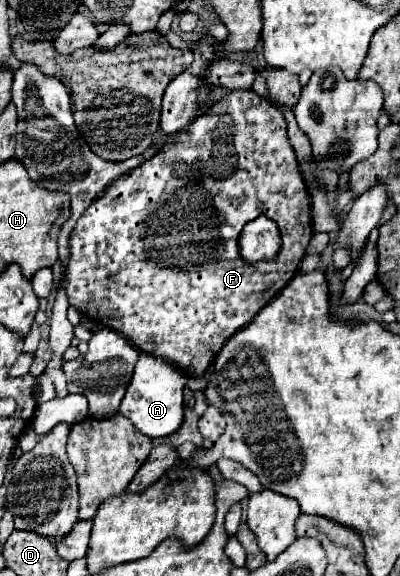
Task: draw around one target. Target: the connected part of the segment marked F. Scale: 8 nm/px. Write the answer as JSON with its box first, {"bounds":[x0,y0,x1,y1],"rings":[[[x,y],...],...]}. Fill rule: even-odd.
{"bounds":[64,91,312,377],"rings":[[[232,91],[232,93],[226,93],[222,101],[214,103],[204,115],[200,115],[190,125],[190,129],[178,137],[178,143],[172,143],[172,147],[168,147],[168,151],[164,149],[156,157],[144,161],[134,171],[118,177],[110,187],[106,187],[104,195],[98,197],[84,211],[84,215],[78,219],[78,223],[76,223],[76,227],[72,231],[72,239],[70,239],[70,247],[68,247],[70,249],[70,259],[68,259],[68,267],[64,267],[64,279],[68,279],[68,283],[64,283],[64,289],[66,289],[66,295],[68,295],[68,303],[72,307],[76,307],[92,323],[100,323],[104,327],[110,327],[110,329],[122,333],[140,351],[144,351],[148,355],[168,359],[170,363],[176,363],[190,377],[204,377],[206,367],[220,353],[222,345],[236,331],[240,331],[244,325],[248,325],[254,319],[254,315],[266,303],[270,303],[272,297],[276,297],[290,283],[290,279],[298,273],[300,261],[306,255],[306,247],[308,247],[310,239],[312,239],[310,195],[308,195],[308,189],[304,185],[304,177],[300,173],[300,165],[296,161],[294,147],[292,147],[292,143],[288,139],[286,119],[282,117],[282,111],[278,107],[274,107],[268,99],[256,95],[254,91]],[[258,215],[266,215],[268,219],[272,219],[278,225],[282,243],[280,243],[278,255],[272,261],[260,261],[260,263],[250,265],[240,255],[238,237],[240,237],[242,227],[248,221],[254,221]]]}

